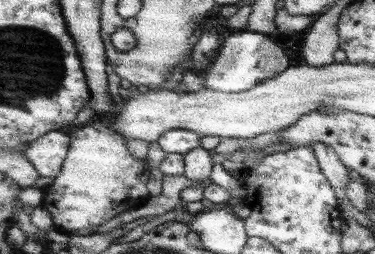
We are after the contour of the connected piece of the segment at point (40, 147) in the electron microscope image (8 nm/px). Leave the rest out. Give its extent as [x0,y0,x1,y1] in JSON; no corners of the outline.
[23,130,70,178]

